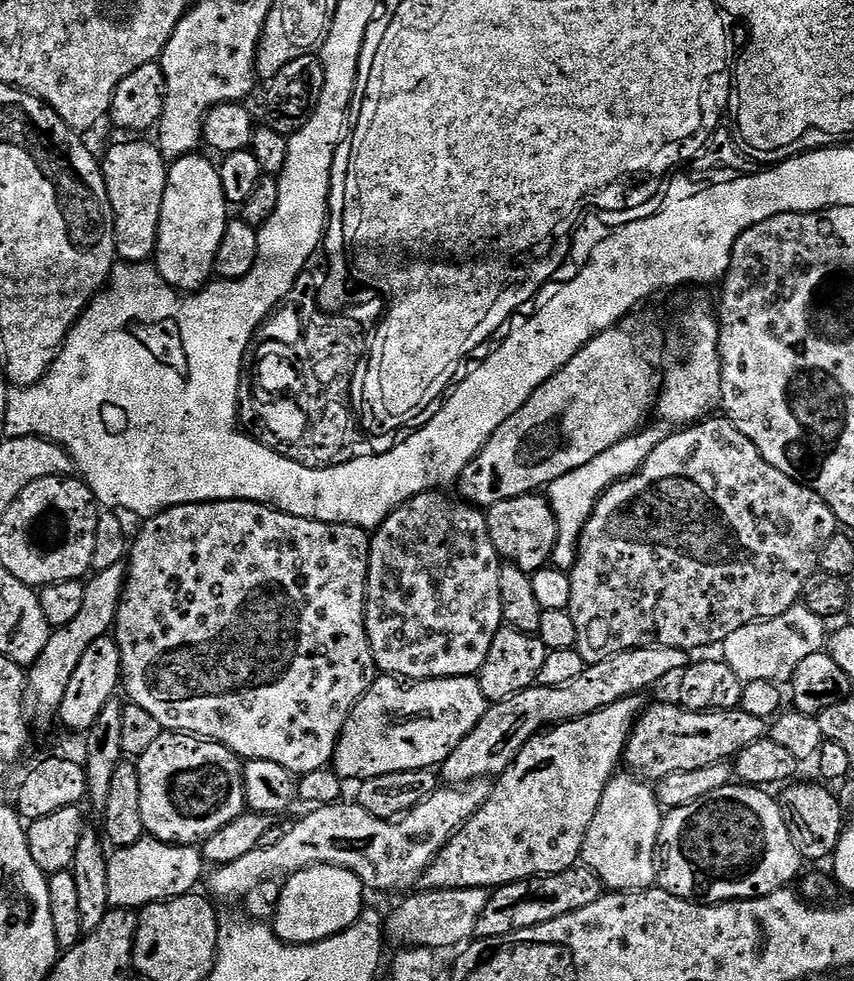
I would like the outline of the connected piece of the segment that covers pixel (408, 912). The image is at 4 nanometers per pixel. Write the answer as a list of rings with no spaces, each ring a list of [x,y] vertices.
[[[429,888],[419,890],[413,896],[408,896],[392,913],[386,916],[386,936],[389,941],[397,940],[400,946],[417,946],[441,950],[440,948],[452,948],[455,944],[463,945],[476,936],[478,918],[488,905],[489,893],[483,888]]]

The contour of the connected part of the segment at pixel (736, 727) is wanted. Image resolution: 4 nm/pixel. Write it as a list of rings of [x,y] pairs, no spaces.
[[[649,703],[641,712],[639,720],[628,736],[628,744],[624,748],[623,763],[629,764],[633,773],[659,782],[666,774],[674,774],[674,770],[698,770],[698,766],[710,766],[714,762],[728,762],[737,752],[746,750],[754,742],[765,739],[769,735],[770,724],[767,719],[755,717],[745,712],[743,707],[728,708],[724,712],[692,712],[679,703],[652,704]]]

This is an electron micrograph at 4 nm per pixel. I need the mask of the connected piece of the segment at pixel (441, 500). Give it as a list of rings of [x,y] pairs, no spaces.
[[[429,490],[399,504],[384,519],[383,527],[387,528],[436,528],[436,532],[392,532],[388,540],[373,535],[370,540],[368,554],[368,613],[364,619],[364,629],[368,632],[370,646],[376,655],[376,666],[381,673],[391,674],[405,680],[437,680],[451,676],[476,676],[490,654],[490,646],[494,646],[494,638],[498,630],[505,627],[504,606],[502,604],[502,585],[499,582],[502,557],[492,541],[492,527],[488,525],[487,515],[477,505],[469,504],[455,495],[443,496],[443,491]]]

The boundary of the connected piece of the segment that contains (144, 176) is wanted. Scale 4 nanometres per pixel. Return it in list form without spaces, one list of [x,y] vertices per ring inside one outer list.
[[[128,138],[125,144],[114,145],[102,156],[106,186],[116,215],[116,255],[121,261],[132,264],[148,262],[155,257],[170,167],[159,147],[144,139],[148,138]]]

